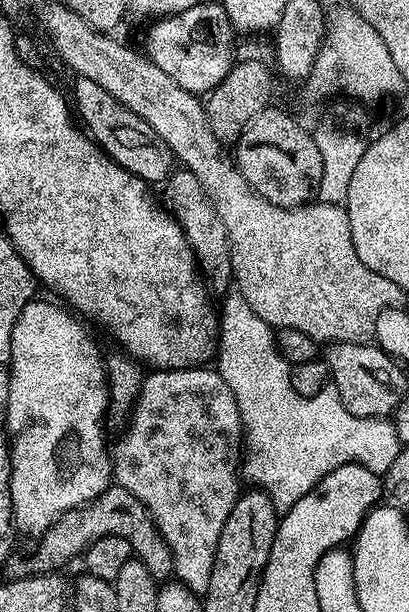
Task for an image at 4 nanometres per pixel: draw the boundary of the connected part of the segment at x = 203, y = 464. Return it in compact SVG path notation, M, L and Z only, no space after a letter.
M209 366L153 370L144 377L141 392L137 396L137 403L134 404L127 423L129 423L129 429L126 430L125 437L118 442L117 449L114 447L111 452L112 479L115 481L116 487L135 494L135 498L148 510L149 517L155 522L163 542L167 542L167 546L171 550L176 579L185 587L190 588L192 592L204 594L211 582L211 570L215 562L219 534L223 534L223 522L227 522L227 514L231 514L238 496L243 491L243 425L239 406L235 402L235 394L231 394L227 382L223 382L221 375Z

